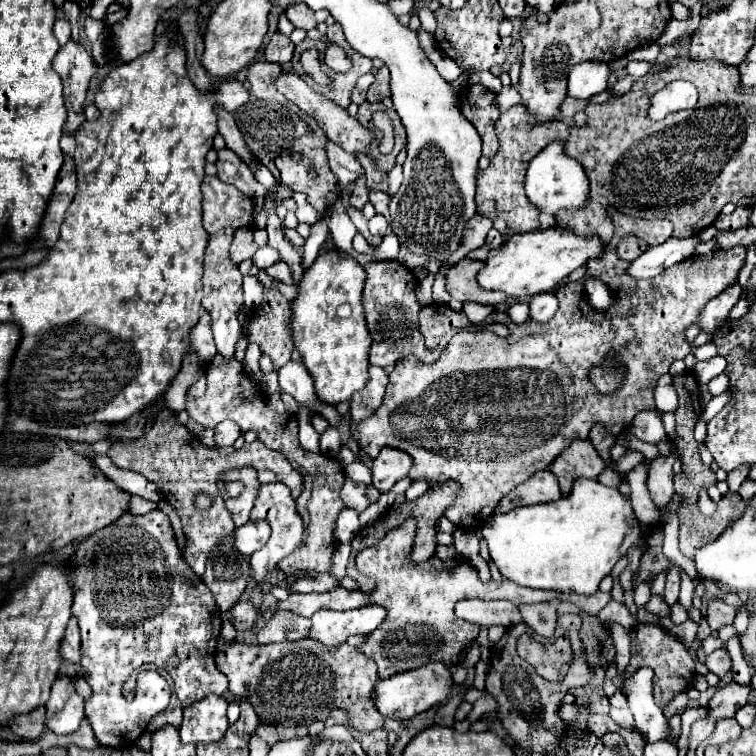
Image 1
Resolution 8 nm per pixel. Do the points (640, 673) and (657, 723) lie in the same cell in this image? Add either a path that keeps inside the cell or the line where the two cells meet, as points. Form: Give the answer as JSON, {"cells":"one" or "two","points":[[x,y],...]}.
{"cells":"one","points":[[653,710],[657,720]]}

